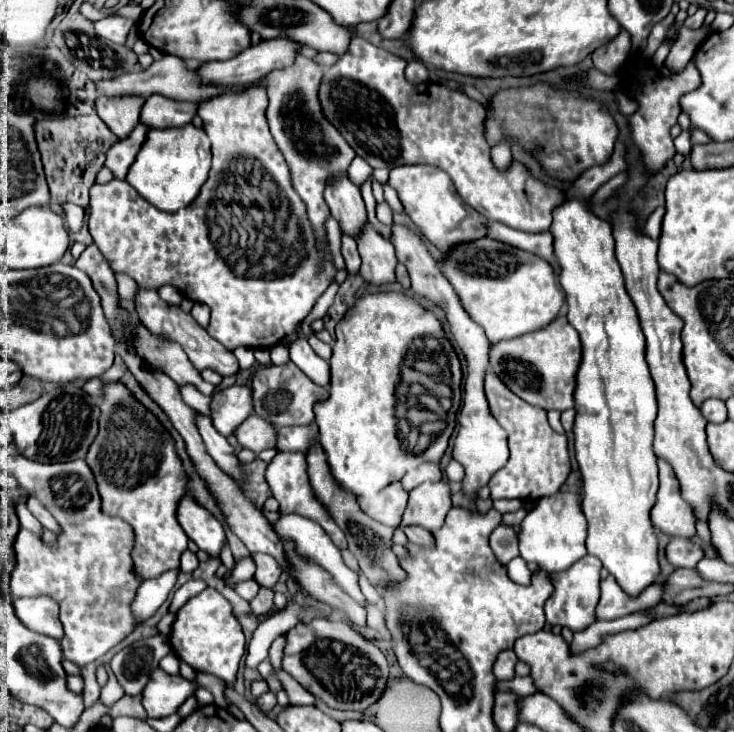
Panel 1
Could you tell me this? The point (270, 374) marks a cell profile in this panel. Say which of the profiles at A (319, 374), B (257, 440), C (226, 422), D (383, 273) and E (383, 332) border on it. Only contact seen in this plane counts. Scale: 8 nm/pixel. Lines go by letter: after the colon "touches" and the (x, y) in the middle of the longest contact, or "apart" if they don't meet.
A: touches (307, 375)
B: touches (264, 419)
C: touches (251, 397)
D: apart
E: touches (318, 402)

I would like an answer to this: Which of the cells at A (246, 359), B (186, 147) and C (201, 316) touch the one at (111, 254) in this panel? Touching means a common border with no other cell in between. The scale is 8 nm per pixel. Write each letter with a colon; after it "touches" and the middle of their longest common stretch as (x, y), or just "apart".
A: touches (244, 347)
B: touches (193, 199)
C: touches (210, 311)

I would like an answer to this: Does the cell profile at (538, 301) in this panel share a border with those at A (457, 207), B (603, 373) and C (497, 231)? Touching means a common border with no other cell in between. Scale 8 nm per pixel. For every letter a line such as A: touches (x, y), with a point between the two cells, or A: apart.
A: touches (463, 242)
B: touches (561, 287)
C: touches (523, 249)

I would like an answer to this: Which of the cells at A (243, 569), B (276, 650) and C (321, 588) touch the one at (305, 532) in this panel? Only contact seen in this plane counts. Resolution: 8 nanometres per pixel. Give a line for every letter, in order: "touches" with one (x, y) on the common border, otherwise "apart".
A: apart
B: apart
C: touches (323, 568)

